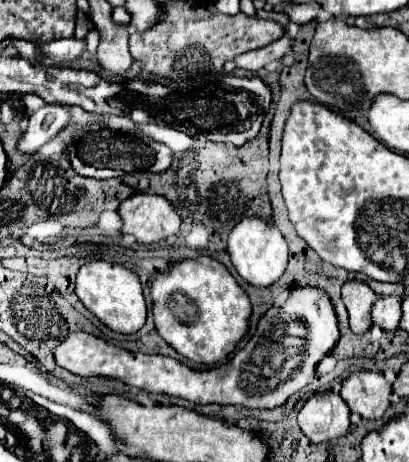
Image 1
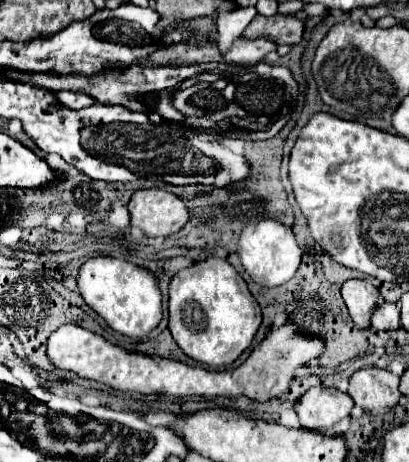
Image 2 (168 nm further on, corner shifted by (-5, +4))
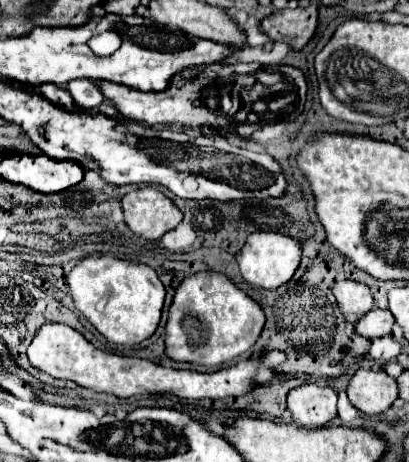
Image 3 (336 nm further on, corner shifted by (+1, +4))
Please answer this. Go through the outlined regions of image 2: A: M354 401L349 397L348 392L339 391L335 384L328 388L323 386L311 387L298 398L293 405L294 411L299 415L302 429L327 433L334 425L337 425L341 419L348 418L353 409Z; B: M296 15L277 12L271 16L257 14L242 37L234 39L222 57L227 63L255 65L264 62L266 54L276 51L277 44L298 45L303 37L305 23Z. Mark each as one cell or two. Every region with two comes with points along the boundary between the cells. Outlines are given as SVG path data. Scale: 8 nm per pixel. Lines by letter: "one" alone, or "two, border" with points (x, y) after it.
A: one
B: two, border (242, 37), (265, 37), (276, 44)

